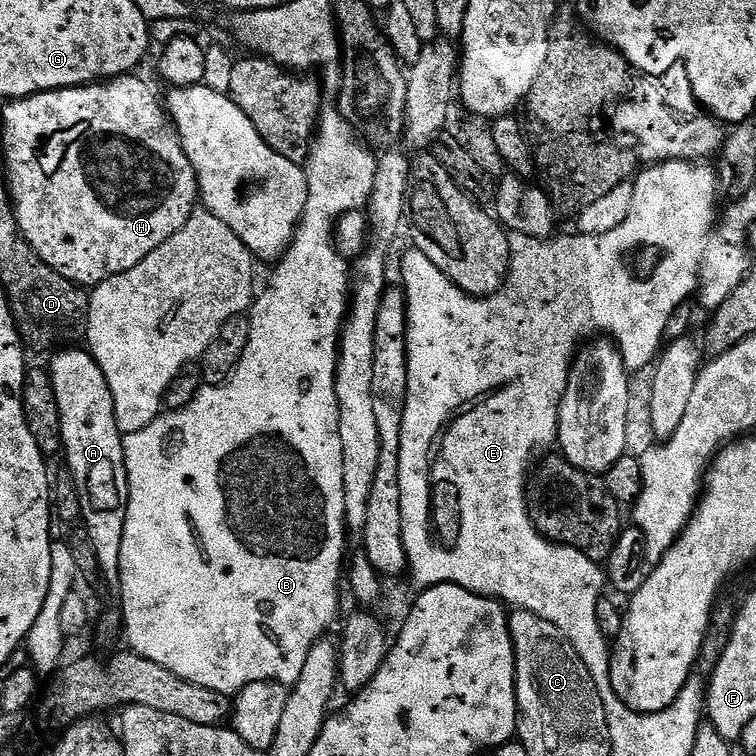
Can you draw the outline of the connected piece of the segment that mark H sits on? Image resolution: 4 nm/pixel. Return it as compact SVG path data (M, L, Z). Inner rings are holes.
M140 74L113 76L107 82L82 84L78 88L55 88L49 92L35 92L33 96L21 96L7 101L4 108L4 160L8 173L8 191L16 209L16 221L20 233L26 242L62 278L71 284L95 286L111 276L122 274L126 270L134 270L142 258L146 258L166 238L178 234L182 226L198 208L198 189L196 186L196 171L190 166L190 158L186 158L184 143L176 133L176 125L168 115L165 105L156 97L156 92L140 77Z

